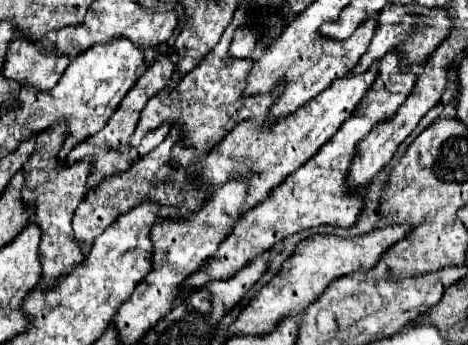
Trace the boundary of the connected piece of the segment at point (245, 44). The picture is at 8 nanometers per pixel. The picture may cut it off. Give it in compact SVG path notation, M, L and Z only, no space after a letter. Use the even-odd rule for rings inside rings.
M246 29L238 31L238 35L234 35L234 43L230 45L232 47L230 53L234 53L234 57L252 55L252 51L254 51L254 39L258 39L258 37L256 37L256 33L252 29L250 31L246 31Z

